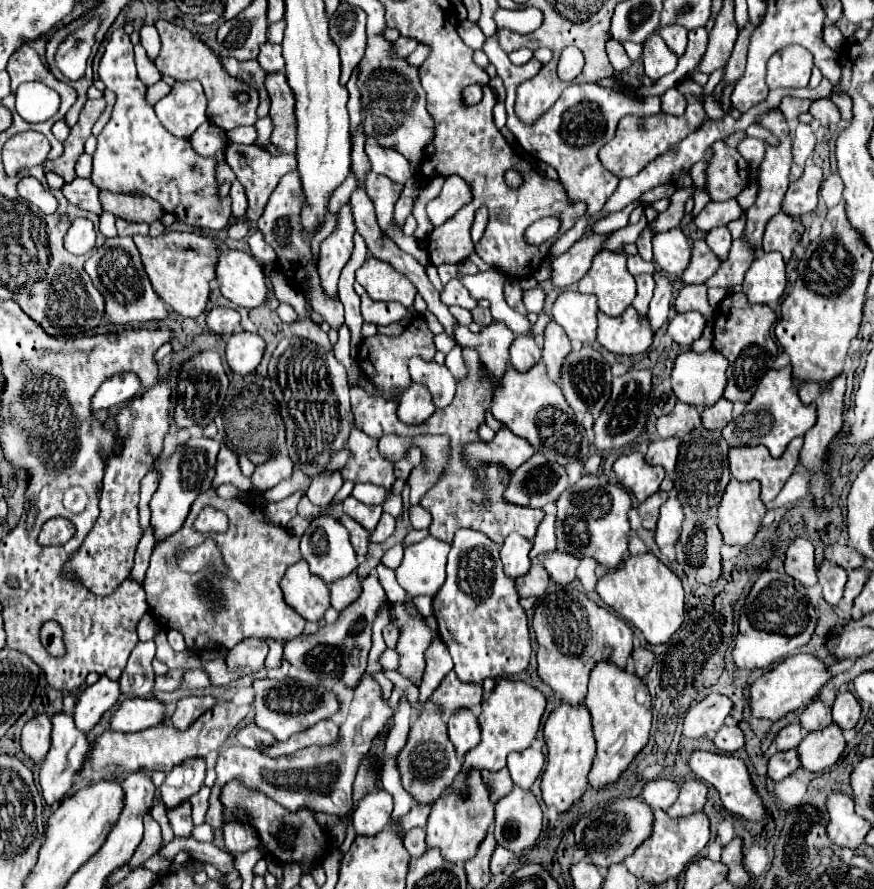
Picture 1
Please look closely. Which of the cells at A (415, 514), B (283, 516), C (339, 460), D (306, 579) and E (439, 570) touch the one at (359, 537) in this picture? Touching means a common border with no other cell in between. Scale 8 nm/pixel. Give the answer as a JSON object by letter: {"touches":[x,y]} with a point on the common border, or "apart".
{"A":"apart","B":"apart","C":"apart","D":"apart","E":"apart"}

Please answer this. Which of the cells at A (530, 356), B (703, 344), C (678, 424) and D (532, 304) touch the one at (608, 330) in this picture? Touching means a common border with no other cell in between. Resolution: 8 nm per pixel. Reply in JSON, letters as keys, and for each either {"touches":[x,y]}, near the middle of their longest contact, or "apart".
{"A":"apart","B":"apart","C":"apart","D":"apart"}

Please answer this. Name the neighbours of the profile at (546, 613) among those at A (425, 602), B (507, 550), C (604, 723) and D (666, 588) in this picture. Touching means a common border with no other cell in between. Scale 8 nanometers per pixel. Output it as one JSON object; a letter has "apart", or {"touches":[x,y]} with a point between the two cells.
{"A":"apart","B":"apart","C":{"touches":[591,672]},"D":{"touches":[623,619]}}

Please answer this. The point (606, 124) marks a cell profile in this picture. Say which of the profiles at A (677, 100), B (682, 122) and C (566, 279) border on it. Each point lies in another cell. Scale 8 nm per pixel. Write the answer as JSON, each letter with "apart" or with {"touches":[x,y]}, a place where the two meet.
{"A":{"touches":[660,104]},"B":{"touches":[613,137]},"C":{"touches":[569,248]}}

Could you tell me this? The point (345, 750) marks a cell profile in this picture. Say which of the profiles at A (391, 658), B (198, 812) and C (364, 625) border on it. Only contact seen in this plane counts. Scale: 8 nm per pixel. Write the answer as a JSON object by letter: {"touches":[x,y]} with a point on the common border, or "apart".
{"A":{"touches":[380,659]},"B":{"touches":[208,805]},"C":{"touches":[367,659]}}

